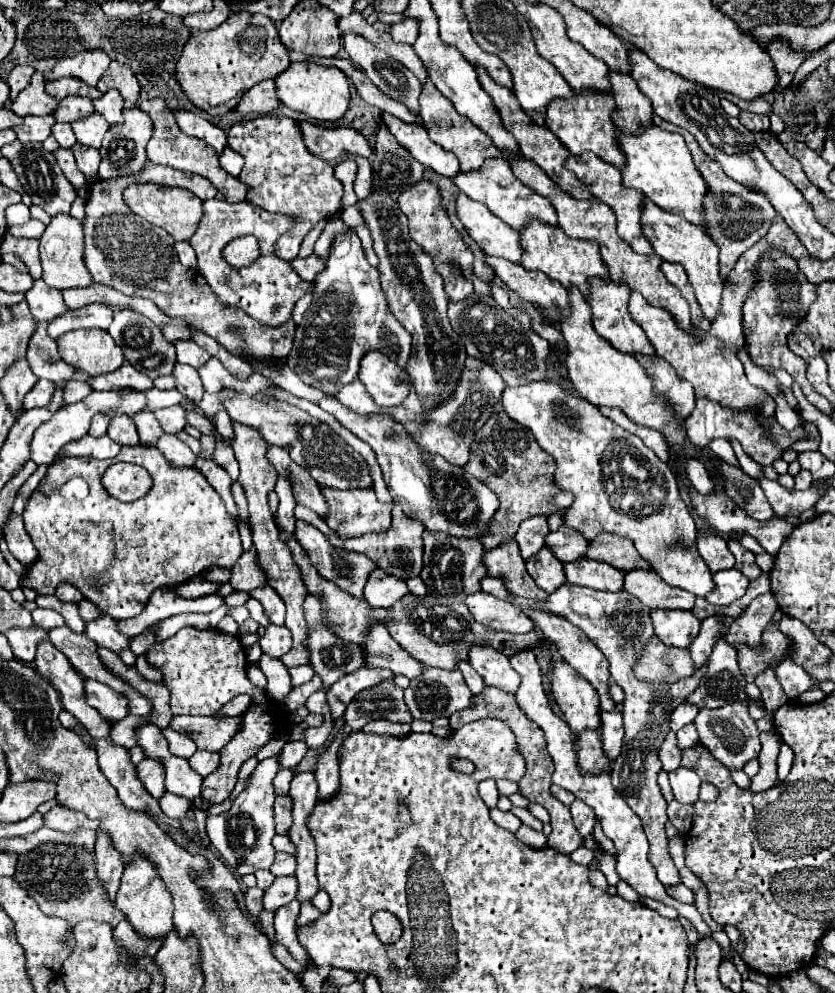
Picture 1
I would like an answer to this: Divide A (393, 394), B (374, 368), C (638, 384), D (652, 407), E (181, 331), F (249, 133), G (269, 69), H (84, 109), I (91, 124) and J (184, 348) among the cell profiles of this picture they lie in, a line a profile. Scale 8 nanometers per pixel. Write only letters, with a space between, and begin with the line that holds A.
A B
C D
E
F
G
H
I
J

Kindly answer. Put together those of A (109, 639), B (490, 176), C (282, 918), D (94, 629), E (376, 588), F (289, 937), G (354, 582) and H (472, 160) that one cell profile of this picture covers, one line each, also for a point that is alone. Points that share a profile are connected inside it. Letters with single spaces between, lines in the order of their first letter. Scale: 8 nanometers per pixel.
A D
B
C F
E
G
H

